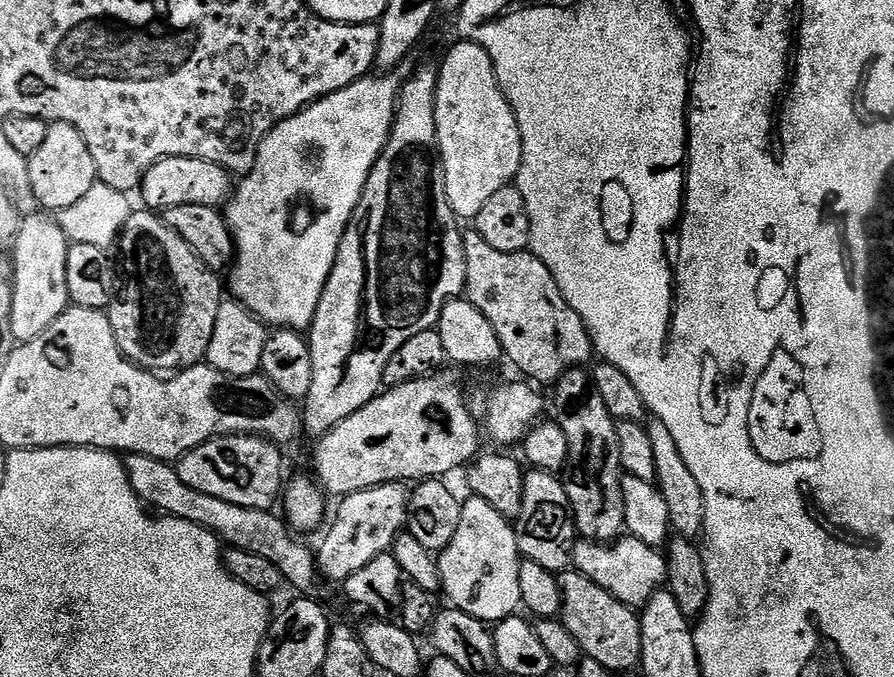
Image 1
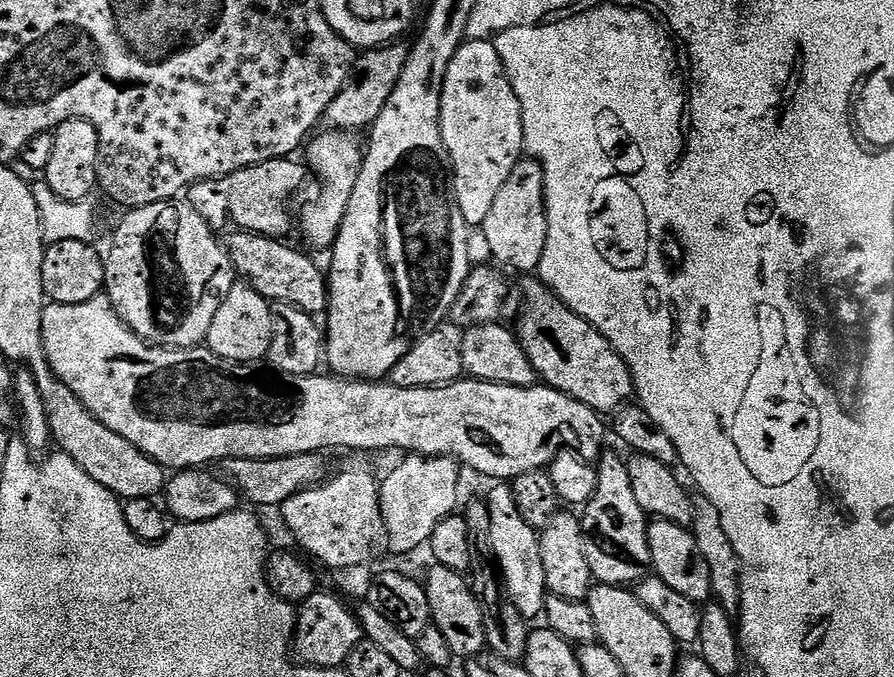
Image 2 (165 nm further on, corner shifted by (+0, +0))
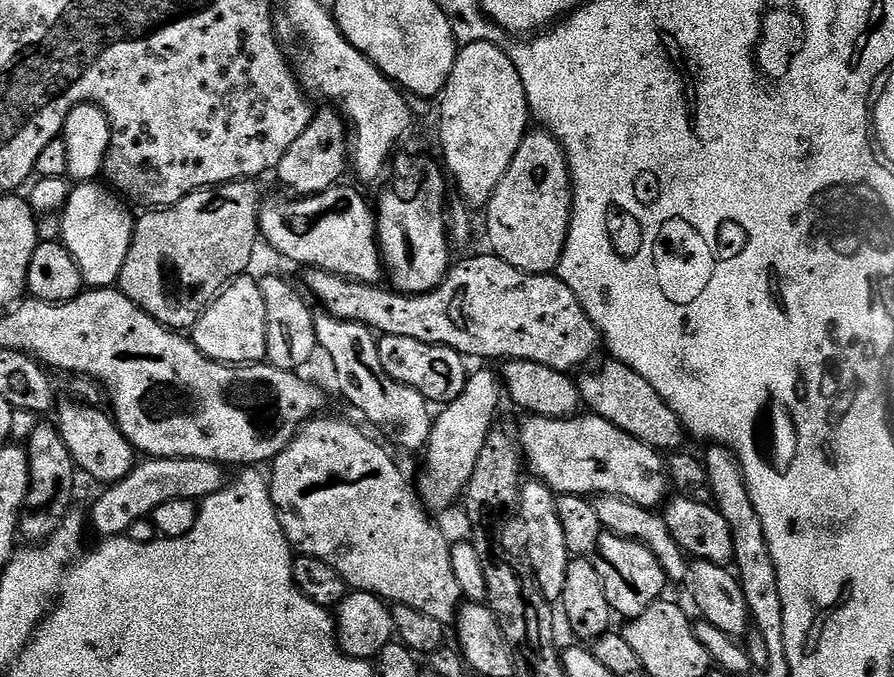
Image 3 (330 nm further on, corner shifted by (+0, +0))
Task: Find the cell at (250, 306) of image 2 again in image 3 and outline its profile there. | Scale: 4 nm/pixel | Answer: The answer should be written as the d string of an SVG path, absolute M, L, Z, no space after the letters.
M237 276L200 315L190 339L196 349L219 364L259 364L268 355L266 346L266 302L262 302L259 279Z

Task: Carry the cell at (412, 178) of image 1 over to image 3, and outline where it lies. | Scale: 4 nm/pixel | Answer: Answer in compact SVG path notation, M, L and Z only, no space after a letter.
M397 155L390 164L390 176L392 172L392 181L388 184L388 189L380 196L380 209L375 209L374 215L376 217L376 238L380 241L380 254L384 258L384 267L386 269L387 279L390 281L391 287L395 291L403 292L410 296L420 296L424 292L432 292L439 284L442 283L444 277L448 275L448 269L453 263L452 248L448 245L448 232L450 236L450 220L444 217L444 207L448 204L448 188L450 192L450 184L446 179L446 172L439 163L436 164L428 156L400 156Z

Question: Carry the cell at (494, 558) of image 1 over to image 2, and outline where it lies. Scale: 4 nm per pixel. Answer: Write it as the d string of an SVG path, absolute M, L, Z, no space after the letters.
M496 482L491 485L486 503L490 510L492 538L490 549L500 563L500 572L504 575L502 588L511 604L524 615L525 620L532 622L534 618L543 617L544 603L548 601L549 590L546 582L546 570L542 564L542 550L537 529L531 528L522 518L518 510L518 502L514 500L511 483Z

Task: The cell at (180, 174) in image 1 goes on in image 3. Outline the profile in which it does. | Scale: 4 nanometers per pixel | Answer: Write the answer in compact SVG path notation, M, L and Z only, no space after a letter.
M337 186L313 196L265 199L258 211L260 236L280 256L304 268L321 268L363 284L380 284L385 279L384 258L376 238L376 217L356 188Z

